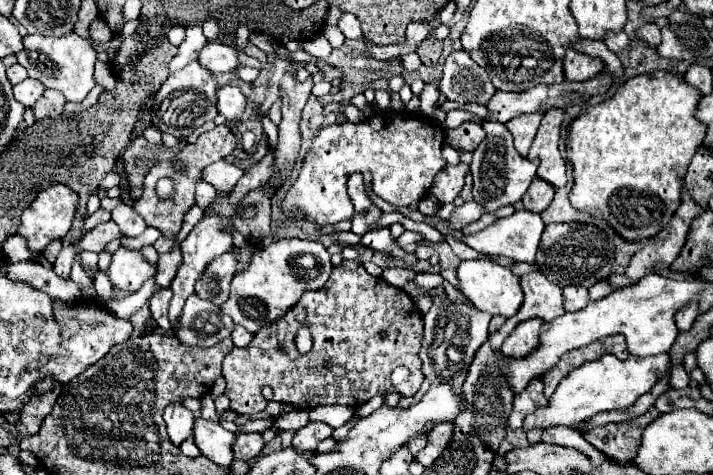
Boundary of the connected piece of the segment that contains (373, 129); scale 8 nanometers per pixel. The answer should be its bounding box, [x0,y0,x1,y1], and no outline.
[283,114,445,224]

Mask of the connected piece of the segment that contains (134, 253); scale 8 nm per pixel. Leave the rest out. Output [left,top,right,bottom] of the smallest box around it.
[107,248,157,292]

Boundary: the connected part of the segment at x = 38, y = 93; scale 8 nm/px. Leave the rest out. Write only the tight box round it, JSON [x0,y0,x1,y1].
[13,78,45,106]

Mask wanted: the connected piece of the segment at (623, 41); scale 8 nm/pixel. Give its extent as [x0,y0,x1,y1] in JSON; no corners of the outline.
[603,30,629,54]

